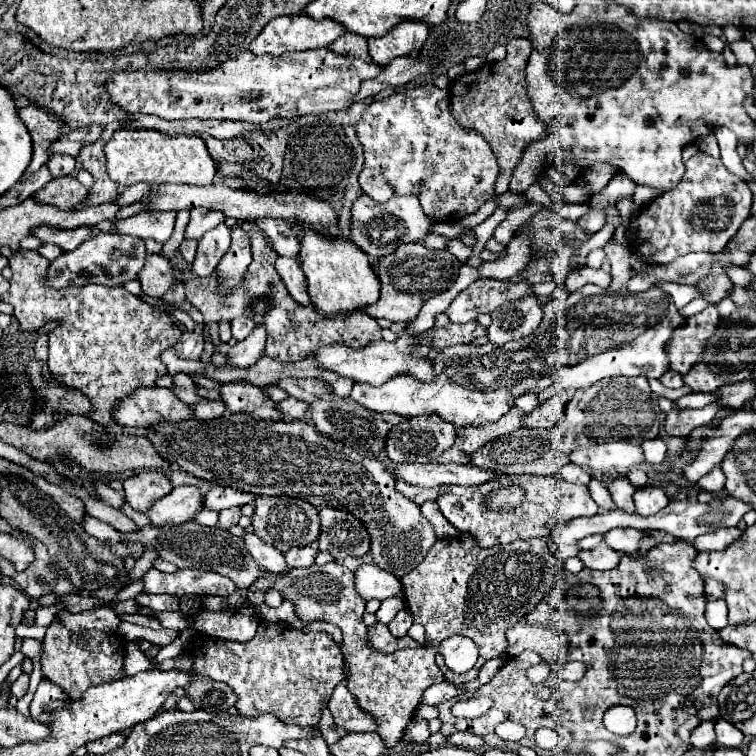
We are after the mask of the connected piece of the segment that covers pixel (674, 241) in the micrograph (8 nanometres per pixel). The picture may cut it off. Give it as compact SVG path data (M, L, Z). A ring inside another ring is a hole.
M700 150L686 162L686 172L680 186L654 198L644 206L644 210L640 210L636 234L638 254L649 265L666 265L690 252L722 251L742 222L750 216L750 196L750 188L742 178L728 174L718 158L712 158Z

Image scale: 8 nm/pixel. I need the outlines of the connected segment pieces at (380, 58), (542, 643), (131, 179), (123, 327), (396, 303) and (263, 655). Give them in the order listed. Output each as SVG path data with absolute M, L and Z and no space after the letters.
M416 20L400 22L388 34L368 40L372 62L386 66L398 56L416 54L426 44L428 34L430 34L430 28L424 22L416 22Z
M520 620L516 626L512 626L506 638L508 638L506 654L518 656L524 650L532 650L540 654L546 664L552 664L552 660L556 662L560 658L566 658L570 648L564 632L558 632L556 628L550 626L528 624L526 620Z
M120 128L114 132L114 136L108 140L108 144L104 146L104 154L106 154L106 168L108 174L114 182L118 182L120 186L132 186L138 182L174 182L174 184L196 184L196 186L204 186L204 184L212 184L214 176L216 176L216 162L212 160L212 156L206 150L206 144L202 138L194 136L194 134L178 134L178 136L168 136L164 132L158 130L136 130L136 128Z
M18 250L9 259L12 268L12 280L10 290L4 296L6 302L14 306L14 318L20 324L22 332L32 332L48 324L50 320L58 320L60 324L48 332L48 366L54 378L64 382L66 386L78 386L78 390L84 390L88 398L92 398L92 420L96 420L102 426L118 424L114 420L114 412L118 404L130 396L136 388L152 388L154 382L166 374L166 366L158 360L160 352L174 346L180 338L180 330L172 326L172 318L168 312L162 312L156 306L146 304L142 298L130 294L126 288L104 288L104 286L82 286L72 290L62 290L60 294L48 292L44 286L40 286L36 279L43 279L48 270L50 261L36 254L34 250Z
M420 242L402 244L394 254L382 256L374 264L374 274L382 282L382 294L376 304L364 306L362 310L374 318L388 318L392 322L410 322L420 312L424 302L452 286L458 278L458 258L448 250L428 250Z
M260 622L260 630L248 642L228 642L220 638L208 638L204 634L196 634L188 652L194 656L194 674L210 676L214 680L226 682L238 694L236 708L242 716L260 716L266 712L276 714L284 722L292 722L298 726L318 724L322 716L322 702L330 698L332 690L340 682L340 666L344 664L340 646L326 632L300 632L294 628L282 628L278 624Z

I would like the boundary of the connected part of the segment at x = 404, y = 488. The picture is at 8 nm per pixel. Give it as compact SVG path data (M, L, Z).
M396 482L396 490L400 494L404 494L406 498L410 498L414 504L422 504L426 500L436 500L440 496L442 488L418 488L418 486L410 486L406 482Z

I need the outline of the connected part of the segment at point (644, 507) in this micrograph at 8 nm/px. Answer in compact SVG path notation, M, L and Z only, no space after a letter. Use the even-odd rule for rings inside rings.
M644 486L644 488L638 488L634 494L636 512L640 516L652 516L658 510L662 510L668 502L670 502L670 498L666 496L664 488L660 488L660 486Z

